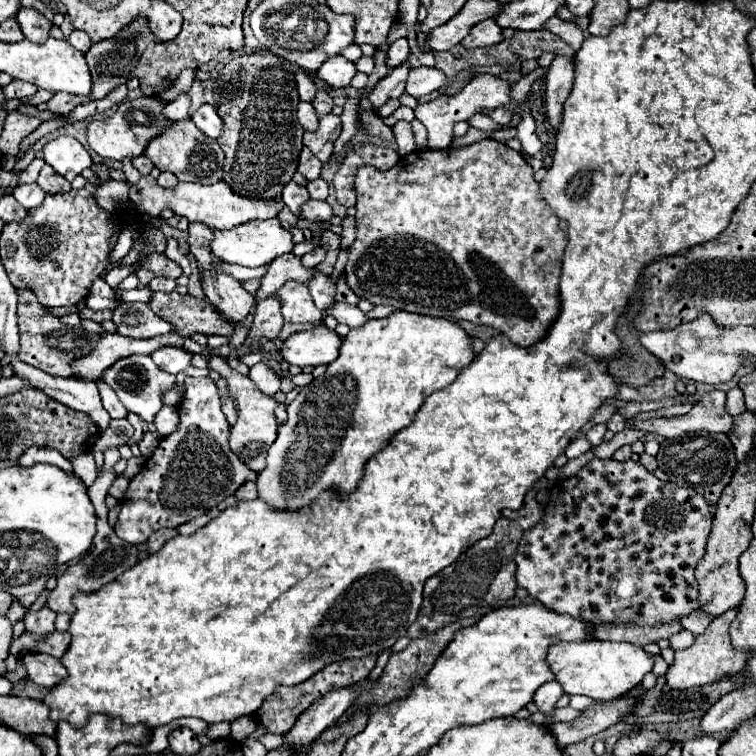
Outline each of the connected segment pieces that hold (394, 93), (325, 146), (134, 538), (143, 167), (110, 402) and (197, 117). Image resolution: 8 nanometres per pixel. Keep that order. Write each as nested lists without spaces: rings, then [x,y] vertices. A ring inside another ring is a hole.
[[[404,61],[402,65],[398,65],[396,69],[390,71],[388,77],[384,77],[376,87],[374,91],[368,95],[370,103],[378,109],[382,107],[388,99],[392,97],[400,97],[404,93],[404,87],[406,87],[406,73],[410,73],[412,69],[412,63],[410,61]]]
[[[328,113],[320,119],[320,125],[316,131],[306,131],[304,133],[304,145],[322,161],[326,163],[332,155],[332,147],[334,147],[334,141],[338,139],[342,131],[342,121],[338,115],[334,113]]]
[[[186,377],[184,401],[178,407],[180,425],[174,433],[160,439],[152,457],[130,481],[114,531],[128,543],[146,543],[148,537],[164,527],[178,527],[208,509],[216,507],[246,481],[256,481],[256,473],[246,467],[228,447],[230,425],[220,409],[216,383],[208,377]]]
[[[140,155],[140,157],[134,157],[132,159],[132,165],[140,171],[140,175],[150,175],[150,171],[154,169],[152,161],[146,157],[146,155]]]
[[[98,381],[98,389],[100,389],[100,397],[102,397],[102,405],[104,409],[110,413],[112,419],[124,419],[128,415],[128,409],[120,403],[120,399],[116,397],[116,393],[104,383]]]
[[[204,103],[204,105],[192,115],[192,121],[194,121],[194,125],[196,125],[202,133],[206,133],[206,135],[212,137],[212,139],[218,139],[218,135],[222,133],[222,121],[220,121],[220,117],[218,117],[218,113],[216,113],[216,107],[210,105],[210,103]]]

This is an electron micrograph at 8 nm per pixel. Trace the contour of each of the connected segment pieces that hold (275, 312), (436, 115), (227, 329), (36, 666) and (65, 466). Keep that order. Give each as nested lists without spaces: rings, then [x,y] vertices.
[[[270,295],[270,297],[266,297],[266,301],[258,301],[258,303],[256,303],[250,339],[239,349],[232,349],[230,344],[226,344],[221,346],[220,349],[216,349],[216,351],[224,358],[227,358],[232,350],[247,354],[248,351],[250,351],[250,343],[252,343],[252,341],[258,341],[260,337],[268,337],[268,339],[274,341],[276,335],[280,333],[282,325],[284,325],[284,321],[282,321],[278,297]]]
[[[476,75],[472,81],[454,96],[441,94],[436,100],[416,107],[416,119],[424,123],[428,129],[428,147],[430,149],[446,149],[453,138],[454,123],[468,121],[472,115],[483,113],[485,109],[496,109],[500,105],[506,105],[510,101],[510,89],[512,85],[500,77],[494,75]]]
[[[154,291],[148,305],[158,317],[174,325],[174,333],[184,337],[192,337],[194,333],[232,335],[236,329],[234,325],[224,321],[206,299],[198,301],[196,297],[180,295],[176,291],[172,293]]]
[[[28,653],[22,657],[22,663],[28,671],[28,679],[46,689],[52,689],[54,685],[58,685],[60,679],[66,679],[66,667],[56,657],[42,653]]]
[[[30,447],[22,457],[20,457],[20,467],[32,467],[36,463],[50,463],[50,465],[56,465],[60,467],[62,471],[66,473],[72,473],[72,463],[62,457],[58,451],[54,449],[38,449],[38,447]]]

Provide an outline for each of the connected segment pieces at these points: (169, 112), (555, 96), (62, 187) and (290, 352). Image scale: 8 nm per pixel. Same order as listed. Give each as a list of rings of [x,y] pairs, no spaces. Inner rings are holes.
[[[184,93],[174,103],[166,105],[166,109],[162,113],[170,121],[180,121],[180,119],[188,119],[188,107],[190,107],[190,97]]]
[[[556,55],[546,71],[546,109],[548,121],[558,131],[562,123],[562,107],[572,91],[574,83],[574,59]]]
[[[44,165],[42,171],[40,171],[40,177],[36,181],[44,193],[50,193],[50,195],[58,195],[58,193],[68,193],[72,187],[70,183],[60,177],[58,173],[54,173],[54,169],[50,169],[50,165]]]
[[[316,325],[310,331],[300,331],[290,335],[280,349],[280,355],[290,365],[306,367],[306,365],[328,365],[338,357],[342,339],[326,329],[324,325]]]

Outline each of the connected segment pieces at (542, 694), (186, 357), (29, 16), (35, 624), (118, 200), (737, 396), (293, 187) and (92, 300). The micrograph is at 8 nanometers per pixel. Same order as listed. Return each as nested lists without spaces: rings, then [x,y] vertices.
[[[550,681],[550,683],[544,683],[536,695],[534,695],[534,703],[536,707],[542,711],[542,713],[552,713],[554,711],[554,705],[556,701],[562,697],[562,685],[558,681]]]
[[[162,347],[162,349],[154,351],[150,357],[162,371],[178,375],[180,371],[190,367],[192,353],[188,353],[188,351],[180,349],[180,347]]]
[[[20,9],[16,19],[18,19],[20,29],[28,41],[44,43],[50,37],[48,31],[50,31],[52,23],[42,13],[38,13],[36,9]]]
[[[40,609],[40,611],[28,611],[26,617],[24,617],[24,625],[26,625],[26,631],[28,633],[34,633],[34,635],[50,635],[54,633],[54,621],[56,621],[56,613],[50,611],[50,609]]]
[[[104,181],[96,189],[96,203],[108,213],[116,213],[118,209],[122,209],[126,201],[128,201],[128,183]]]
[[[734,387],[726,393],[726,409],[730,409],[730,415],[736,417],[740,413],[746,411],[746,403],[744,403],[744,395],[742,395],[742,389],[740,387]]]
[[[290,181],[286,187],[284,187],[284,193],[282,193],[282,201],[292,209],[292,213],[298,217],[298,211],[300,207],[310,199],[308,195],[308,189],[302,187],[302,185],[296,185],[294,181]]]
[[[98,277],[98,281],[94,281],[94,285],[90,285],[90,293],[86,297],[86,307],[98,311],[98,309],[116,309],[118,303],[114,299],[114,289],[108,287],[108,283]]]

